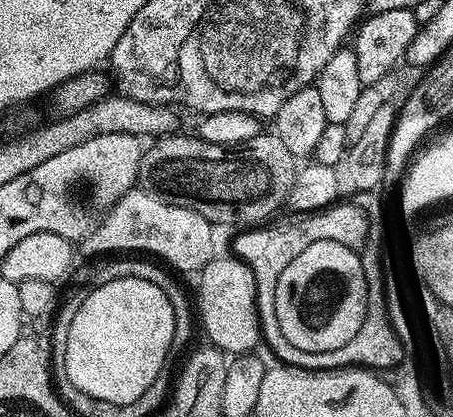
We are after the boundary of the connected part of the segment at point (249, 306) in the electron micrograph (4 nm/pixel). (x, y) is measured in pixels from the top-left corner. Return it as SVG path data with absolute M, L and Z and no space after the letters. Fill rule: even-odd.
M228 255L212 257L198 272L199 319L204 333L211 338L210 346L234 357L256 350L255 346L261 343L261 328L253 273L242 259Z

